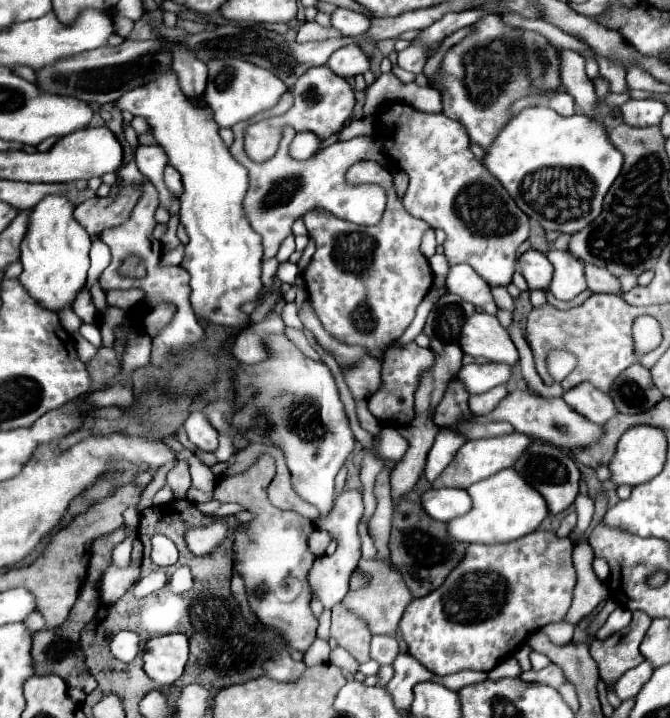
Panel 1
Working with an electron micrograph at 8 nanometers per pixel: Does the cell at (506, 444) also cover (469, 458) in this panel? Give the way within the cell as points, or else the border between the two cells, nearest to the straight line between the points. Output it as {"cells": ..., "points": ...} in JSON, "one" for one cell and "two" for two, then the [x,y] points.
{"cells":"one","points":[[480,454]]}

